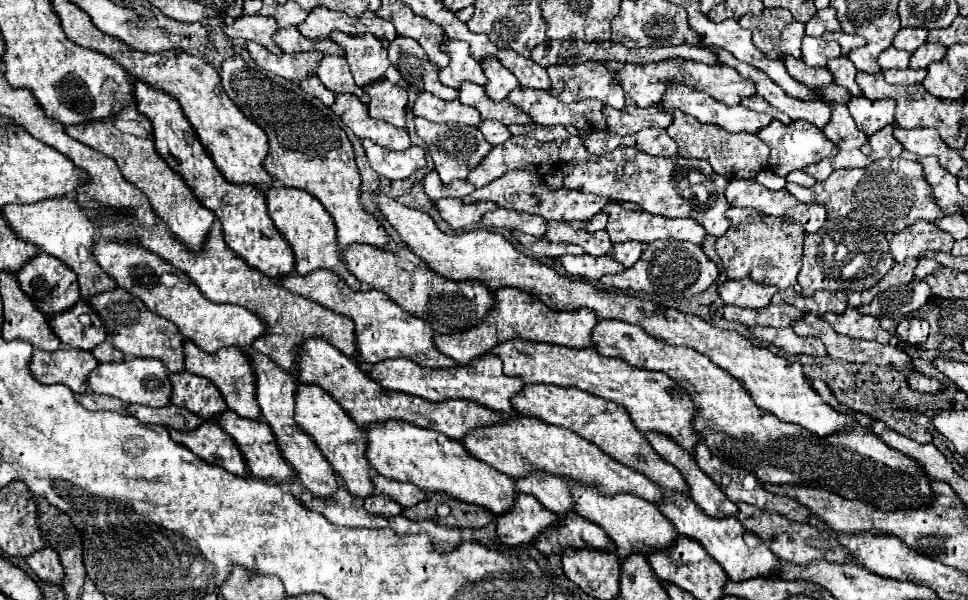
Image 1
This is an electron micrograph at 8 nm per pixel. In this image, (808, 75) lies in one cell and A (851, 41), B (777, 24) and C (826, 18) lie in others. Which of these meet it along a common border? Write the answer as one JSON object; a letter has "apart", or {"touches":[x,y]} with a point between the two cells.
{"A":"apart","B":{"touches":[792,56]},"C":"apart"}

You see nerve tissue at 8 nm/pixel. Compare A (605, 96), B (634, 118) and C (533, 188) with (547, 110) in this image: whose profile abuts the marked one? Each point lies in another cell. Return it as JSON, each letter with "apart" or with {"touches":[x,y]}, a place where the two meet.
{"A":{"touches":[575,101]},"B":{"touches":[603,117]},"C":"apart"}

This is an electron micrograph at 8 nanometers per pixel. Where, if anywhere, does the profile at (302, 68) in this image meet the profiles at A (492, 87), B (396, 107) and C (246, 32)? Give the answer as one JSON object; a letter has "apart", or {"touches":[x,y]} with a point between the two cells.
{"A":"apart","B":"apart","C":{"touches":[263,46]}}

